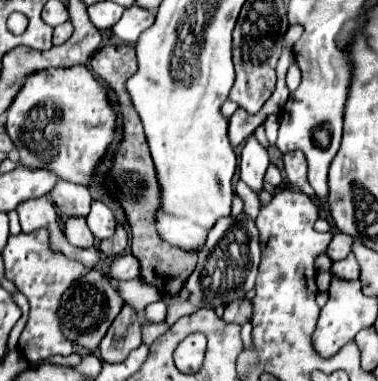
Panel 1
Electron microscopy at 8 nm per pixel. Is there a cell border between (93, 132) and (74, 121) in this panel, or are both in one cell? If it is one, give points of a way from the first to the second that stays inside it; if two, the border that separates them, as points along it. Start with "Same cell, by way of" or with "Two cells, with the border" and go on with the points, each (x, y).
Same cell, by way of (82, 131)

